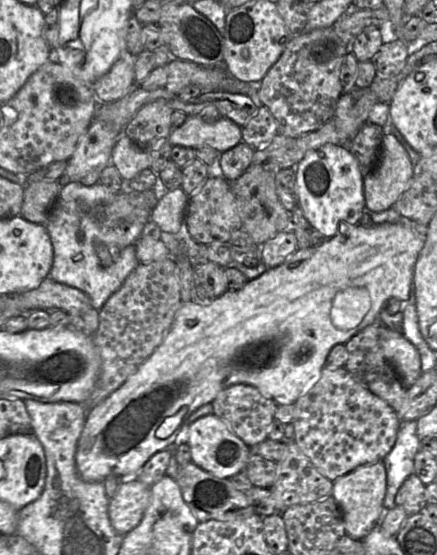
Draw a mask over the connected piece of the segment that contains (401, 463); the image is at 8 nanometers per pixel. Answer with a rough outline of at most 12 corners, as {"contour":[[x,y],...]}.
{"contour":[[401,421],[396,441],[383,458],[384,509],[414,473],[420,449],[417,421]]}

